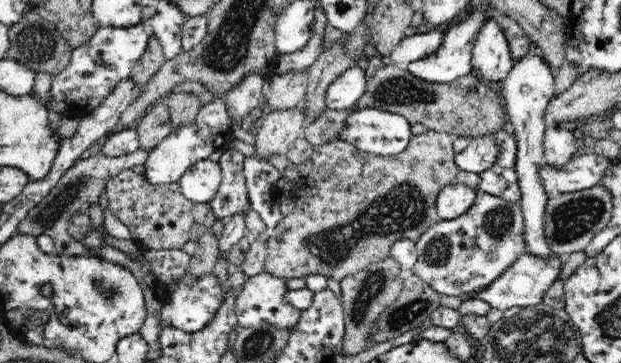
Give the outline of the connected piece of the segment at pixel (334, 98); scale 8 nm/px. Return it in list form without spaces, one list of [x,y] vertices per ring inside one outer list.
[[[359,67],[347,69],[342,72],[342,76],[330,84],[325,96],[327,109],[339,111],[352,107],[364,96],[366,88],[364,70]]]

